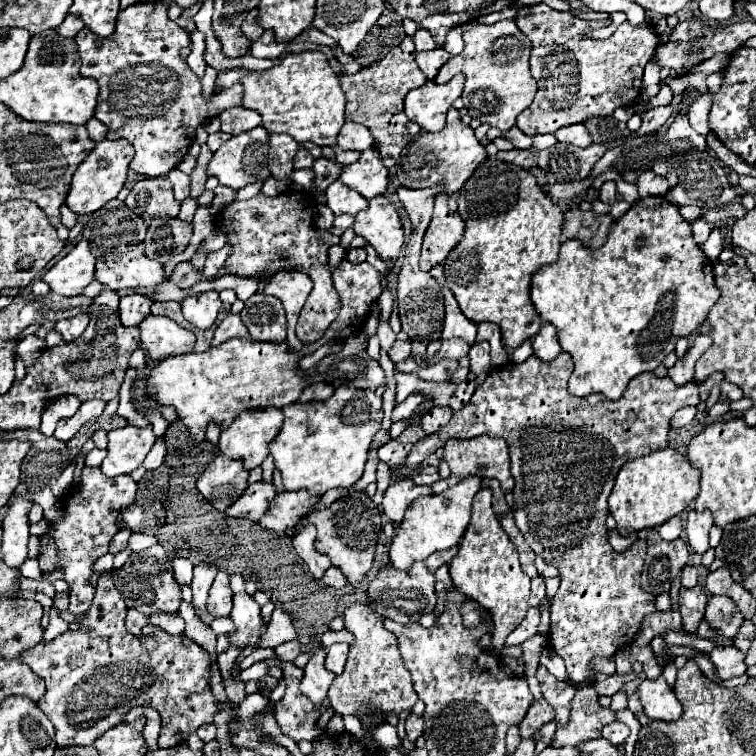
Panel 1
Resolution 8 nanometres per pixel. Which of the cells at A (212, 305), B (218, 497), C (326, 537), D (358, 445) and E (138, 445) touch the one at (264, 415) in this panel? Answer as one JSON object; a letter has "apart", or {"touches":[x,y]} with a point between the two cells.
{"A":"apart","B":{"touches":[235,458]},"C":"apart","D":{"touches":[277,432]},"E":"apart"}

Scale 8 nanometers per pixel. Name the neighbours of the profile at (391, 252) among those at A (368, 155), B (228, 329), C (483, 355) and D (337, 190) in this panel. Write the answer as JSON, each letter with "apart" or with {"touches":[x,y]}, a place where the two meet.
{"A":{"touches":[376,195]},"B":"apart","C":"apart","D":{"touches":[361,210]}}

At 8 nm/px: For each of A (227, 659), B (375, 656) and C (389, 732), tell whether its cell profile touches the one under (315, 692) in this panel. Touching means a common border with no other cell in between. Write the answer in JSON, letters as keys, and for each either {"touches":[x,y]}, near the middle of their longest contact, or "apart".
{"A":"apart","B":{"touches":[330,685]},"C":"apart"}

